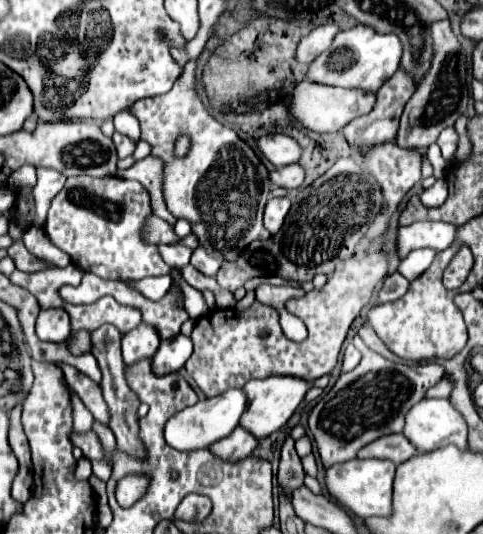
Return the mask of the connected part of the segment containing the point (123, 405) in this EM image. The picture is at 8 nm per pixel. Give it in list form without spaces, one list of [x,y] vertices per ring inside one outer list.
[[[103,324],[101,328],[93,330],[91,332],[91,352],[97,358],[99,370],[103,374],[101,390],[103,390],[103,398],[107,402],[107,408],[109,408],[109,428],[113,430],[113,434],[117,438],[119,450],[125,452],[131,458],[147,460],[147,450],[145,450],[145,446],[143,446],[143,442],[139,438],[137,408],[139,408],[141,402],[125,382],[125,364],[121,360],[121,332],[111,324]]]

